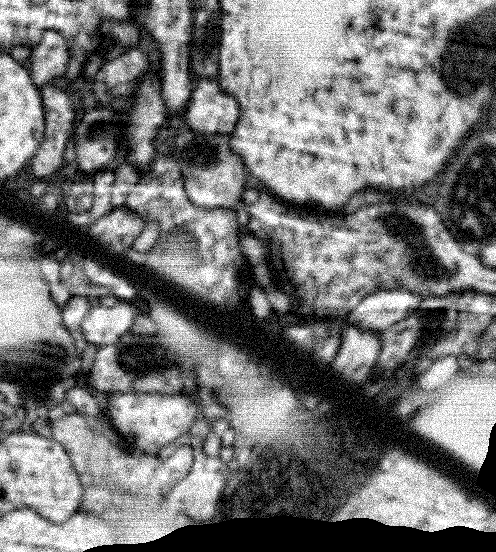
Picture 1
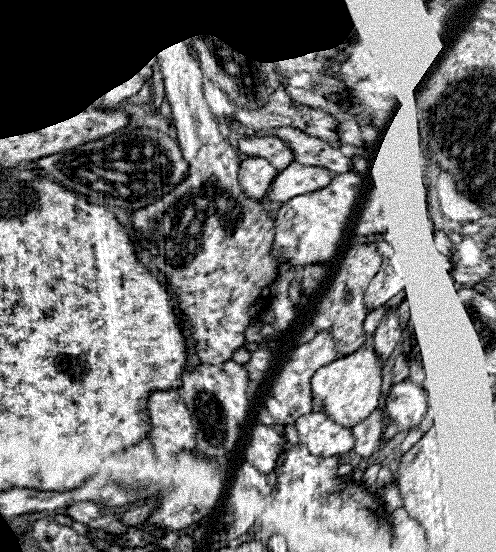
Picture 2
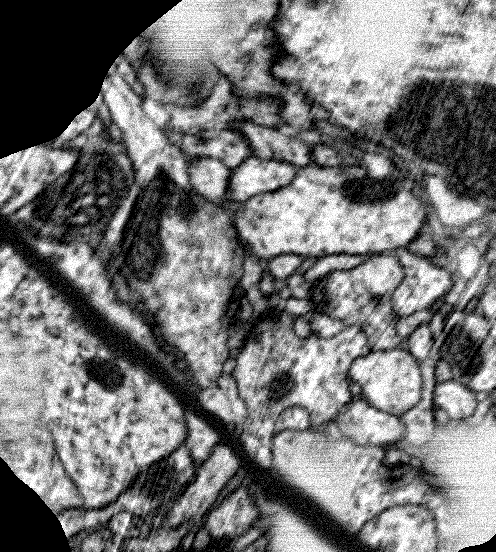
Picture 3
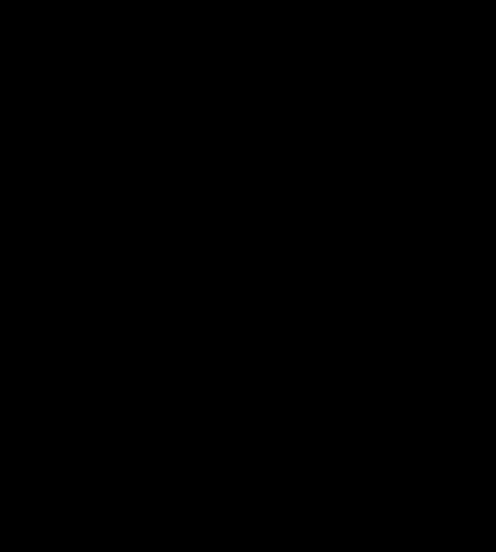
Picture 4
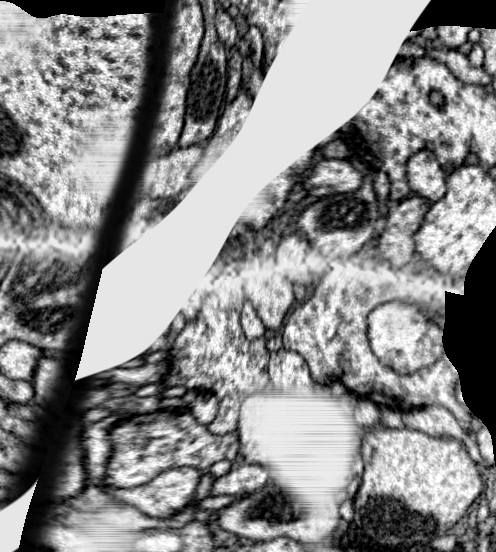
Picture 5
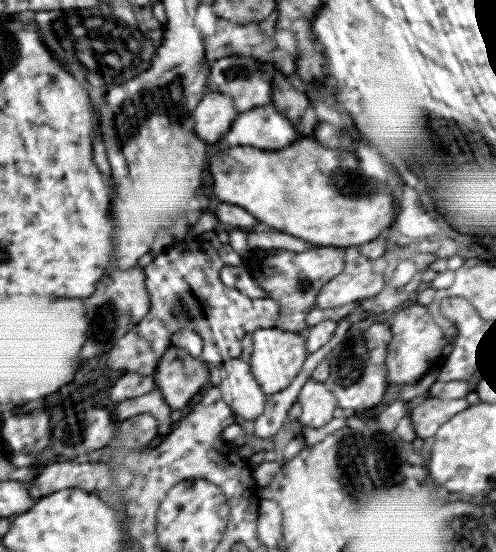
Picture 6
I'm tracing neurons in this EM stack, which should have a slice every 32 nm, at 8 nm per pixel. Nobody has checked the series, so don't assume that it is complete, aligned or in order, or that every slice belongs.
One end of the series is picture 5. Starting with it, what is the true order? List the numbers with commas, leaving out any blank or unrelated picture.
5, 2, 3, 6, 1

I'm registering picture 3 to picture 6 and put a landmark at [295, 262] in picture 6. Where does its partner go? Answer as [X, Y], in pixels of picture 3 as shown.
[353, 279]

